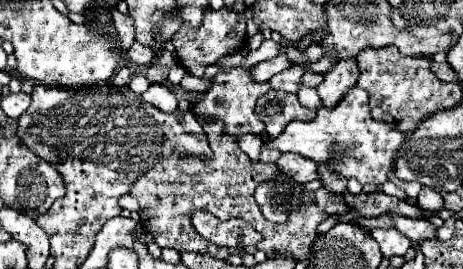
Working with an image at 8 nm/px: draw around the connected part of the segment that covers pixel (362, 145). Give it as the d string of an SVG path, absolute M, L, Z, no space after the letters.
M354 86L334 108L320 106L312 122L290 122L288 128L268 146L278 148L280 152L296 152L318 164L326 164L334 174L356 178L360 184L382 186L384 182L388 182L388 174L394 170L398 148L404 142L404 132L398 132L382 120L374 120L370 116L368 92Z

